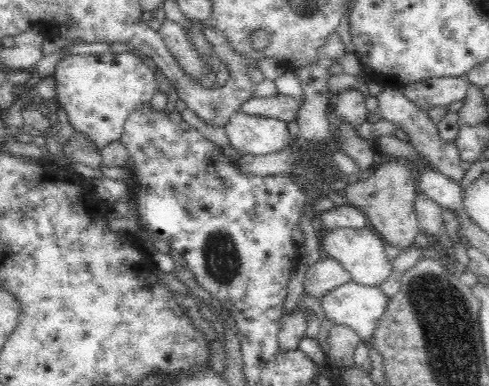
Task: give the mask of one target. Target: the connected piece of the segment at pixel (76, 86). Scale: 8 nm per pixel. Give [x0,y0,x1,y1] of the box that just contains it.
[52,52,157,152]

